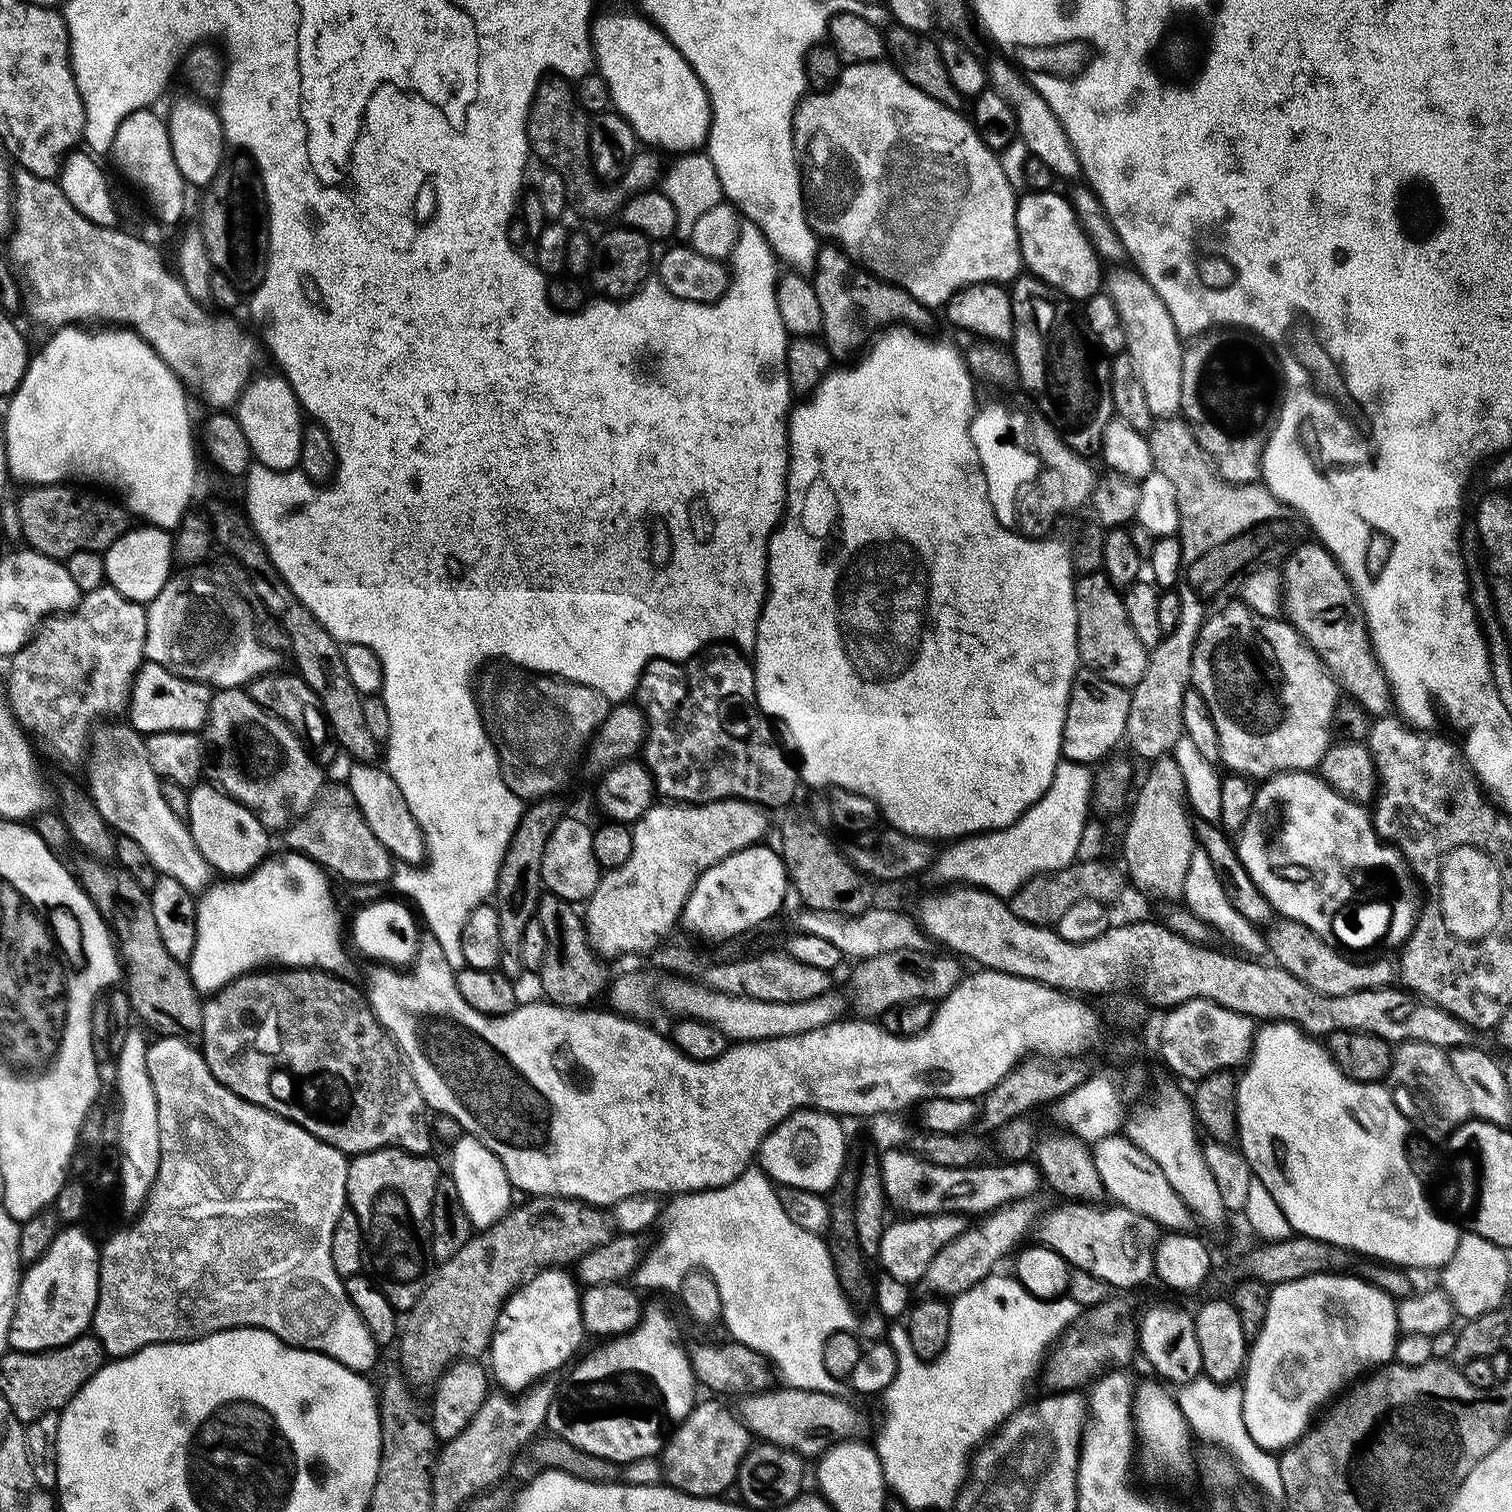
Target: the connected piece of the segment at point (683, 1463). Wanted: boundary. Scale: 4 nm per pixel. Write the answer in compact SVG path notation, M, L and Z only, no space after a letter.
M701 1399L692 1413L675 1425L662 1449L662 1463L664 1480L671 1487L691 1496L716 1498L726 1486L736 1482L736 1471L750 1447L750 1433L733 1409L731 1412L719 1404L719 1399L710 1399L714 1400Z

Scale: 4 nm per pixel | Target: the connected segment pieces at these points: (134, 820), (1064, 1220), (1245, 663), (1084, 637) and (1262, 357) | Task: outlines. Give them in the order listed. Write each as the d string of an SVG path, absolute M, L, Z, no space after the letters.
M127 723L116 724L95 733L86 760L88 785L86 791L92 805L102 814L108 827L121 836L128 836L142 850L161 876L178 878L182 886L193 894L200 894L213 883L212 867L202 858L187 823L162 798L162 783L146 754L145 737Z
M1064 1202L1061 1208L1054 1209L1049 1216L1047 1213L1039 1221L1039 1243L1046 1248L1053 1248L1062 1259L1068 1261L1073 1269L1080 1269L1101 1279L1102 1282L1108 1284L1109 1289L1136 1288L1148 1279L1151 1281L1156 1271L1157 1221L1151 1216L1144 1216L1141 1212L1135 1212L1129 1208L1102 1207L1104 1206L1097 1206L1095 1203Z
M1240 602L1225 603L1225 608L1213 611L1196 639L1192 659L1192 682L1214 718L1218 730L1220 764L1229 773L1247 776L1263 782L1279 772L1312 772L1319 769L1322 754L1333 743L1332 719L1336 705L1342 699L1341 689L1318 654L1287 619L1263 616Z
M1103 571L1083 573L1075 581L1076 589L1076 655L1079 663L1097 672L1106 682L1133 689L1146 674L1149 649L1142 646L1138 634L1126 618L1126 606L1121 589L1115 588Z
M1224 326L1219 330L1209 330L1193 339L1192 345L1187 345L1184 357L1182 358L1182 378L1180 381L1180 412L1183 419L1188 421L1192 427L1192 433L1197 442L1202 446L1202 450L1208 455L1217 472L1223 480L1228 480L1231 484L1255 484L1261 479L1262 465L1264 463L1264 447L1268 445L1268 435L1276 427L1276 417L1280 414L1282 403L1282 373L1278 367L1278 361L1270 351L1267 344L1259 336L1247 330L1233 330Z

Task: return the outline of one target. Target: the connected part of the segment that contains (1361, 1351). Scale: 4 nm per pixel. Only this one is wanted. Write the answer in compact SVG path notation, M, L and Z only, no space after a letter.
M1319 1272L1316 1276L1275 1285L1269 1291L1266 1318L1259 1334L1251 1341L1242 1373L1242 1414L1246 1428L1254 1442L1268 1452L1290 1447L1308 1431L1314 1417L1333 1397L1343 1393L1369 1370L1375 1370L1395 1357L1397 1301L1367 1279L1344 1275Z

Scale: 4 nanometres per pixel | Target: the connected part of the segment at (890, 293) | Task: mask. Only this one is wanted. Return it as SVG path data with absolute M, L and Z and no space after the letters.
M839 246L824 247L817 251L816 266L810 279L814 286L814 294L818 294L818 306L822 306L822 326L820 327L822 341L832 358L844 362L847 361L844 360L847 356L853 355L852 357L855 357L869 343L868 328L907 326L913 330L928 330L924 328L928 328L932 324L933 309L927 308L922 302L918 302L918 298L911 296L905 288L900 288L897 284L890 284L886 280L877 280L871 272L861 270L852 263L852 259Z

